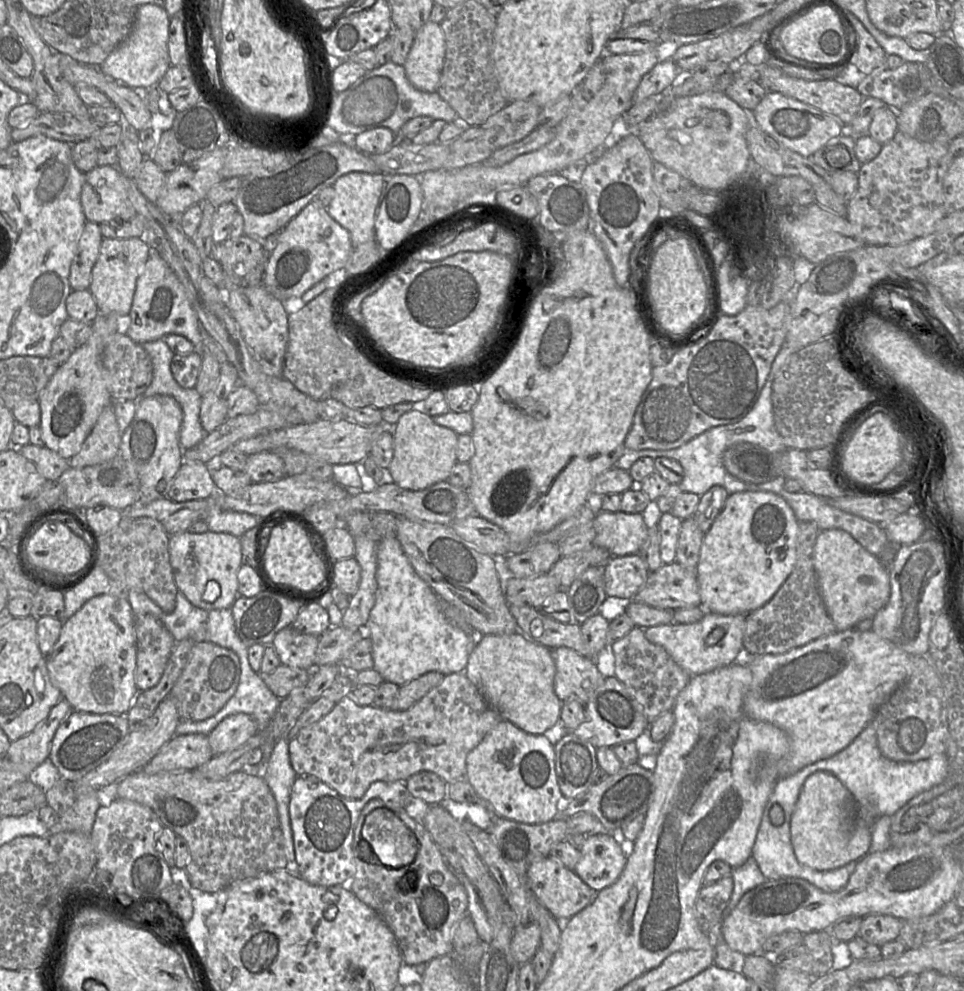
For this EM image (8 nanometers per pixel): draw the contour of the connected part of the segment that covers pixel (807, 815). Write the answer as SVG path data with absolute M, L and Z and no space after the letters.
M818 771L804 782L790 821L791 844L797 860L814 870L829 871L858 861L868 852L871 830L858 819L858 803L832 773Z

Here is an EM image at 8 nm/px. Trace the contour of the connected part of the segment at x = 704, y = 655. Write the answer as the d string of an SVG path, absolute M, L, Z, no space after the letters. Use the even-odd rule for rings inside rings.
M706 611L701 620L695 623L670 623L651 626L644 629L648 641L663 647L672 659L690 676L704 674L717 668L730 665L743 650L743 635L746 615L721 615ZM717 627L724 630L724 635L715 645L707 645L706 638Z

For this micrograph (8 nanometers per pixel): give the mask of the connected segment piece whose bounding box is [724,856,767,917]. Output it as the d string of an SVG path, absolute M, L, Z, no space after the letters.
M750 856L743 865L733 868L731 874L733 891L729 903L724 909L724 917L737 906L746 892L767 881L753 856Z

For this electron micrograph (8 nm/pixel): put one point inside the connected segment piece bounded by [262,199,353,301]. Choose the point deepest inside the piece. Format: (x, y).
(312, 245)

